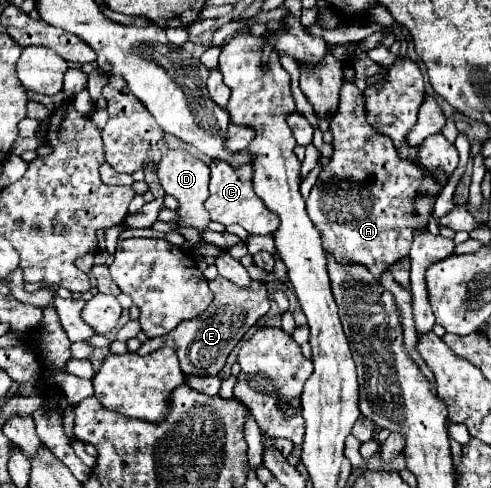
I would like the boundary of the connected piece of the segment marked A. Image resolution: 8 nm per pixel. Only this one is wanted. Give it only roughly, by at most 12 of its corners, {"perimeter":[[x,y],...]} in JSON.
{"perimeter":[[342,83],[306,199],[322,245],[380,277],[441,187]]}

